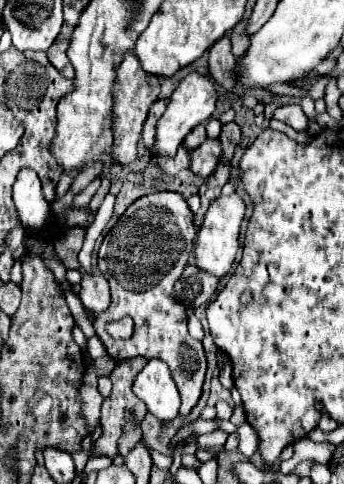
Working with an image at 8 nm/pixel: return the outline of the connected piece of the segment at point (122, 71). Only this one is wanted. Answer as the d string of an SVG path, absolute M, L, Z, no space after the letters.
M127 52L123 62L117 68L117 88L115 88L115 138L117 138L117 146L115 146L115 156L117 160L121 160L121 164L129 164L137 158L137 142L141 138L141 130L143 130L143 122L147 118L149 106L159 98L159 78L157 76L149 76L149 72L145 72L137 60L137 56L133 52Z

